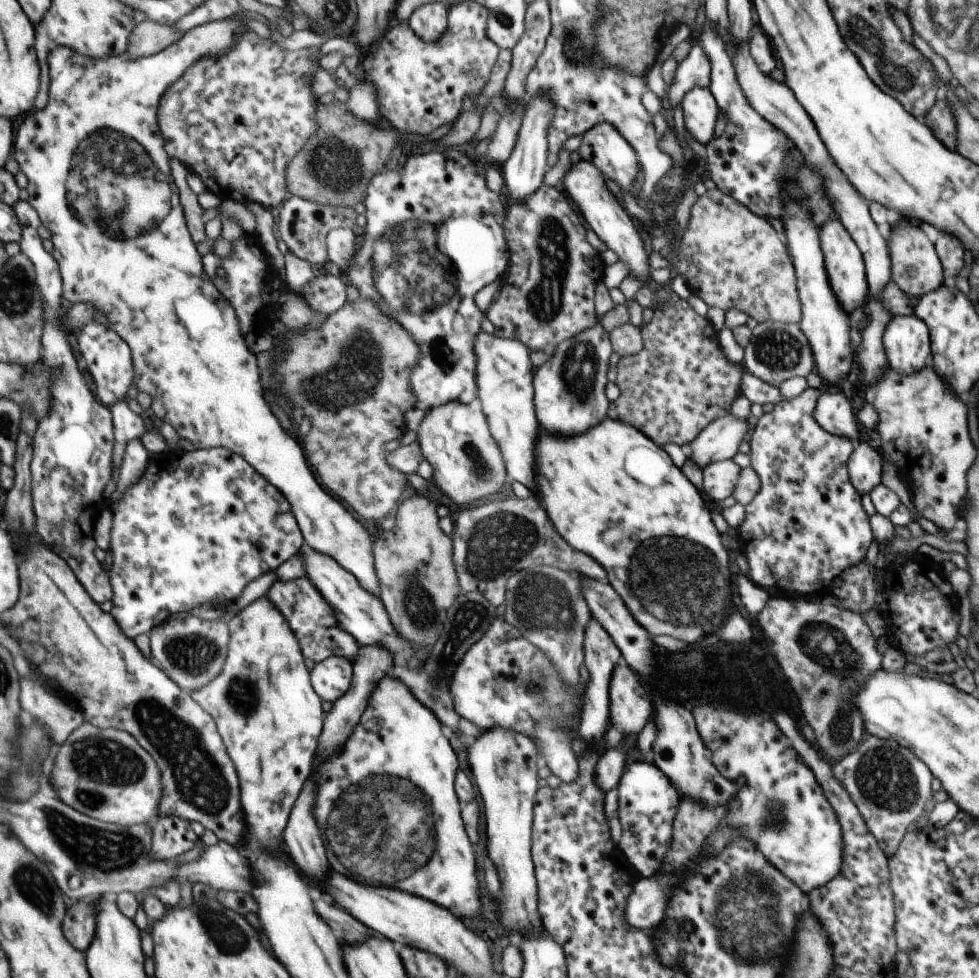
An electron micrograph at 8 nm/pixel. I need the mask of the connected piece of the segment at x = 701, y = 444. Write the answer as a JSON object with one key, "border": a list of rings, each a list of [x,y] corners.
{"border":[[[725,414],[717,422],[711,422],[711,426],[707,426],[707,430],[685,448],[687,458],[699,468],[705,468],[711,462],[731,460],[739,452],[739,444],[747,430],[747,420]]]}

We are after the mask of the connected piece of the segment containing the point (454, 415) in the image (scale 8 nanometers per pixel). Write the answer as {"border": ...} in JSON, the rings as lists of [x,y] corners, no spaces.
{"border":[[[449,402],[447,406],[437,406],[429,408],[425,412],[425,420],[421,420],[419,430],[417,430],[417,444],[421,450],[423,460],[431,466],[431,482],[435,488],[439,488],[441,494],[451,498],[453,504],[457,506],[467,506],[469,500],[477,496],[489,496],[501,488],[505,482],[505,468],[503,468],[503,458],[501,452],[495,444],[495,440],[489,434],[487,420],[483,412],[471,410],[471,406],[461,404],[461,402]]]}

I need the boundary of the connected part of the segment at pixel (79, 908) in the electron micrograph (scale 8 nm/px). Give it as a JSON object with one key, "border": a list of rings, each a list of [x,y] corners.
{"border":[[[73,902],[67,910],[67,918],[63,920],[63,934],[67,934],[69,942],[79,948],[87,950],[97,934],[97,916],[95,916],[95,906],[93,902]]]}

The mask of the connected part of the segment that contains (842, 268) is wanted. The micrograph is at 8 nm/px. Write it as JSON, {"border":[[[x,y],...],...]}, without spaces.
{"border":[[[837,218],[823,222],[819,238],[825,256],[827,276],[831,280],[831,288],[835,290],[835,296],[839,296],[839,304],[843,304],[843,310],[847,314],[851,314],[855,308],[863,308],[869,296],[869,284],[865,274],[865,260],[863,254],[859,252],[859,246],[855,244],[855,240],[851,240],[851,234],[847,232],[847,228],[843,228],[843,222]]]}

